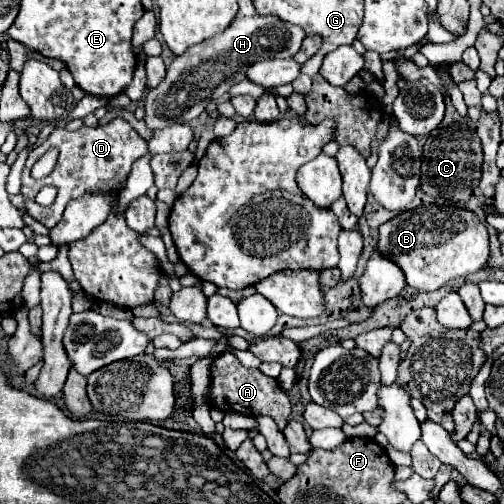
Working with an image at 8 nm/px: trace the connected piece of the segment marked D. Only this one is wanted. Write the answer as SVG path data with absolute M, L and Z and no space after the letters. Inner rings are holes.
M116 117L112 119L108 125L98 125L98 127L80 127L78 131L68 131L64 127L58 127L52 131L52 135L48 137L48 141L34 149L28 159L26 159L26 167L24 167L24 173L22 173L22 195L26 197L26 205L28 205L28 213L40 221L42 225L46 225L48 229L52 229L60 219L62 219L62 213L66 209L66 205L72 201L72 199L80 199L82 195L94 195L94 193L110 193L110 195L120 195L124 185L126 185L126 179L130 175L130 169L132 169L132 163L138 161L140 157L144 157L148 153L148 141L144 141L136 131L134 127L122 119L122 117ZM56 147L60 153L58 153L58 161L56 161L56 167L54 171L46 177L46 179L32 179L30 175L30 169L32 165L48 151ZM46 185L54 185L58 189L58 195L56 195L56 201L50 205L50 207L44 207L44 205L38 205L34 201L34 197L38 195L38 191Z

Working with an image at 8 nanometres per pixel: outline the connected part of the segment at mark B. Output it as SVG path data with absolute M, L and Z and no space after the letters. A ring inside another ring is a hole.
M422 205L422 207L416 207L416 209L404 211L398 217L380 225L380 237L378 237L376 251L382 253L382 257L394 261L402 269L402 273L406 277L406 283L410 287L414 287L418 291L436 291L442 285L446 285L448 281L452 281L456 277L472 275L486 265L486 259L488 259L488 253L490 253L488 231L474 217L476 215L466 211L466 209L448 209L448 207L436 207L436 205ZM454 217L458 217L460 221L454 223Z

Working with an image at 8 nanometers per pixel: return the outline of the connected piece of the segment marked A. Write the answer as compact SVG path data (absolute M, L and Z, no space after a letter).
M222 353L214 359L212 369L212 385L210 385L210 403L218 407L220 411L236 411L244 415L270 415L280 429L286 427L288 415L290 415L290 399L288 395L278 387L276 379L266 377L260 369L246 369L242 363L230 353Z

